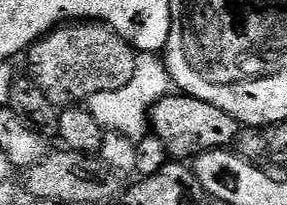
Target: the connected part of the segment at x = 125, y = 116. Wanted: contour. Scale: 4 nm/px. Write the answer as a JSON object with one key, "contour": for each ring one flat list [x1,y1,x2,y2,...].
{"contour":[[141,52,136,55,133,78,121,86,121,90,109,90,105,94,93,94,85,101,85,107,101,122,108,132,119,132,130,140,140,140,149,134,149,117,151,107,172,91,171,76,167,73,167,65,156,53]]}

